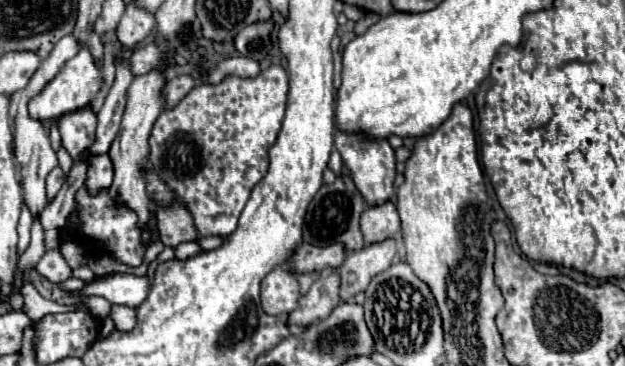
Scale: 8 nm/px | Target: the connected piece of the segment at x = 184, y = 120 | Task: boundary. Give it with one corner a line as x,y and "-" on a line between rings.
270,65
254,79
226,77
218,85
196,85
174,109
162,111
150,135
150,161
156,175
190,207
200,235
230,235
250,199
254,185
268,173
268,149
276,143
282,127
288,95
288,73
284,67

